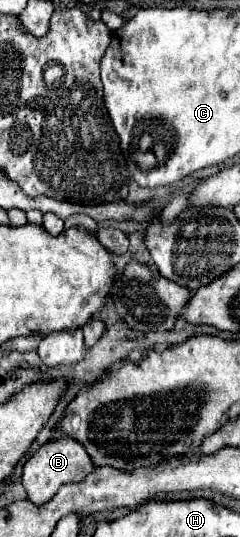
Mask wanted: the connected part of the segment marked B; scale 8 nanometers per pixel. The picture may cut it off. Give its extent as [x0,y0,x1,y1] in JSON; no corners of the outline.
[21,436,93,506]

